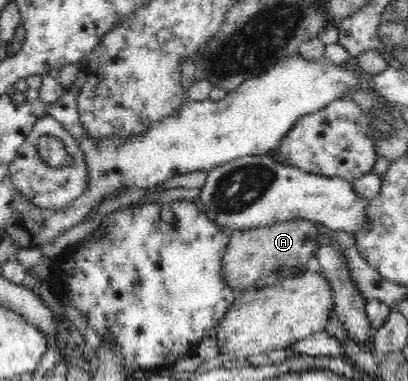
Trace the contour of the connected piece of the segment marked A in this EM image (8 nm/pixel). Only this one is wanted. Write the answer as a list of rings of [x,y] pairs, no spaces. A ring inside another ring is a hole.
[[[294,218],[288,222],[272,222],[262,228],[235,230],[229,233],[227,249],[221,260],[223,281],[237,293],[254,286],[258,278],[265,276],[270,280],[274,274],[284,269],[291,271],[305,265],[312,256],[315,256],[319,234],[314,221],[304,218]]]

